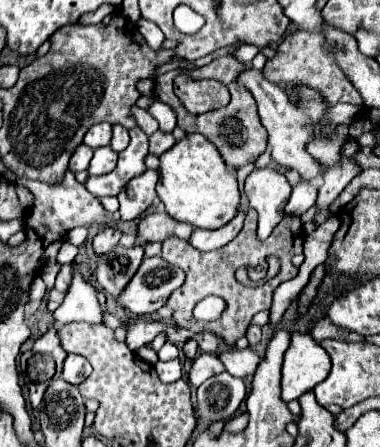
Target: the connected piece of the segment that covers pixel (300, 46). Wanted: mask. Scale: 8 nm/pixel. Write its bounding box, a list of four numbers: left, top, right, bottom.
[264,30,362,104]

